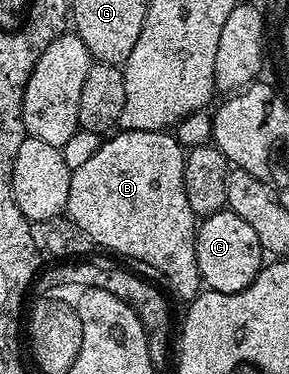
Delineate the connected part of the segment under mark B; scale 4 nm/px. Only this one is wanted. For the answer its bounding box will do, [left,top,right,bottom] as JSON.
[65,129,203,300]

